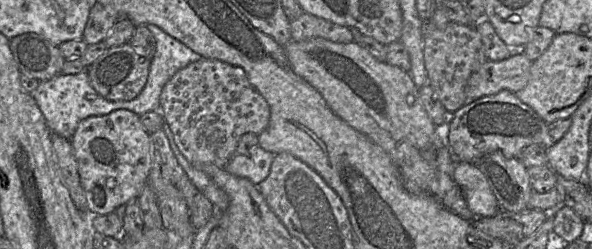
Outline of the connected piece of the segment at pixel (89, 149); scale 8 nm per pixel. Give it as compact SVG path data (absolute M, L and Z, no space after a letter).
M125 109L81 120L70 139L89 216L107 215L136 200L152 167L151 139L138 114Z

